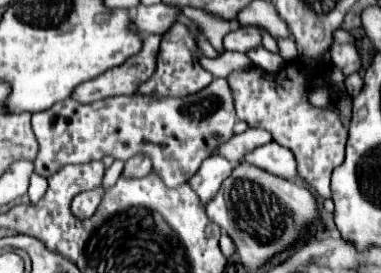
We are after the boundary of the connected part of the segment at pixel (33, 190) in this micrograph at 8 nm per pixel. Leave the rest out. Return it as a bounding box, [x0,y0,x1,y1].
[28,172,46,202]

